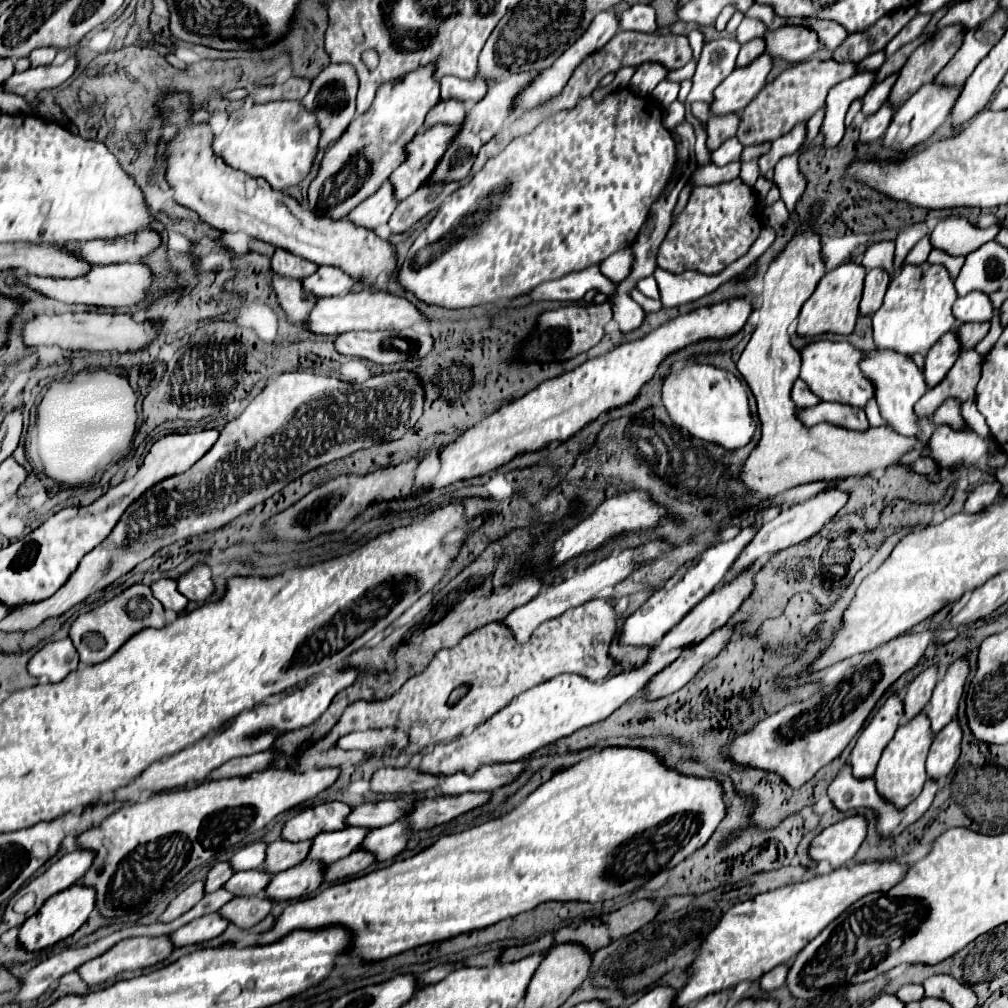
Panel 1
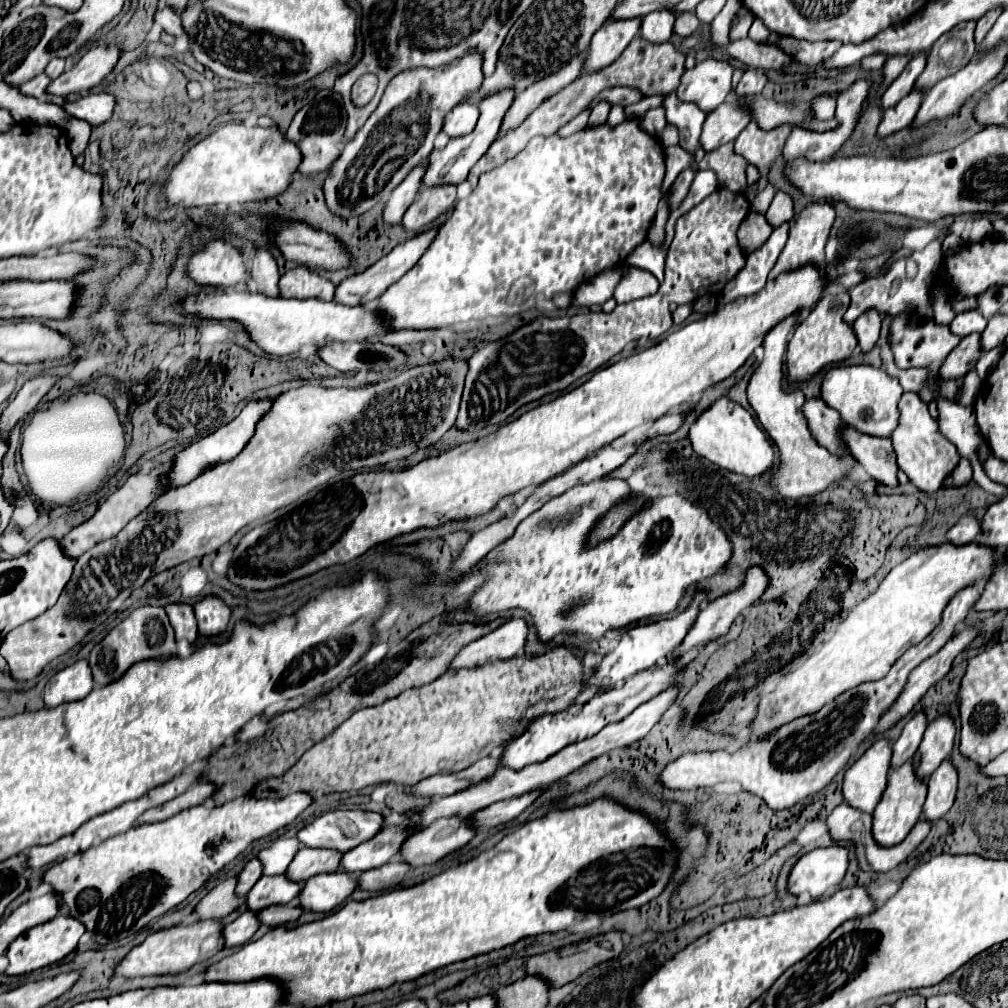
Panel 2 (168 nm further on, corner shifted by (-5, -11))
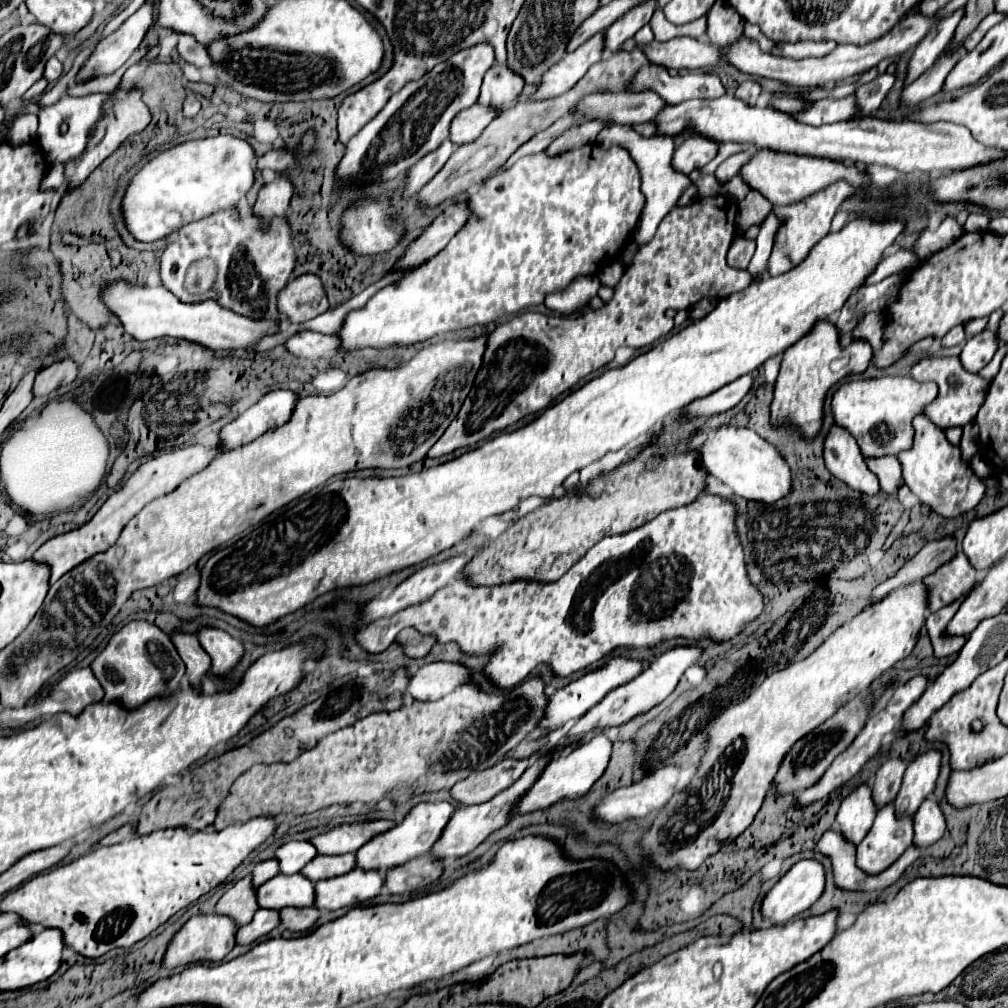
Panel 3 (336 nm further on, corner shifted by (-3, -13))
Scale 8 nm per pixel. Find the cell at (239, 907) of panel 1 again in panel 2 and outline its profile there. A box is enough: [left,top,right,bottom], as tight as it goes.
[260,901,302,927]

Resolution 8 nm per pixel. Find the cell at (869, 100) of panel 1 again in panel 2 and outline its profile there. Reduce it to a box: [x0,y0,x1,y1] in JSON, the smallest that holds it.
[882,51,926,109]

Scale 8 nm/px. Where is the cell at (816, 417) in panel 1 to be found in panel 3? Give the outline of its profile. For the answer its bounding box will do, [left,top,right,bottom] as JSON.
[864,457,902,495]

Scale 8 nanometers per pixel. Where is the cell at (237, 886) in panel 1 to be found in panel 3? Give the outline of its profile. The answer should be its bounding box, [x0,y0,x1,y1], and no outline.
[256,875,314,909]

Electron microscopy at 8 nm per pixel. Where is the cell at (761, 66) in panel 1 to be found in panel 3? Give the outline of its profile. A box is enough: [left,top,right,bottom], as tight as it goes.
[672,135,718,173]

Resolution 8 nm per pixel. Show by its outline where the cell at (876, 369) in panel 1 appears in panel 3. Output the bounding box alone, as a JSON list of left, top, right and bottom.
[898,415,984,517]

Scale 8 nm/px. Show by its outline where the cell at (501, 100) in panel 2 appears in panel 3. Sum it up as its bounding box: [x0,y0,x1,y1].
[478,65,524,115]

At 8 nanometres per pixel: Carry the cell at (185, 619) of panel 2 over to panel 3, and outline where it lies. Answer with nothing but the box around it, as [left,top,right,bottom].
[172,631,210,687]

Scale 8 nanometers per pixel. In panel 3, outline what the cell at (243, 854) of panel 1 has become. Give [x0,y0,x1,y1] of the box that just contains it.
[276,841,316,875]

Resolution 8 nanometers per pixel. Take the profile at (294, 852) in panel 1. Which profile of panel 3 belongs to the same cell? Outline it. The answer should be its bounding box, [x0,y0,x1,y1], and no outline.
[302,853,354,881]

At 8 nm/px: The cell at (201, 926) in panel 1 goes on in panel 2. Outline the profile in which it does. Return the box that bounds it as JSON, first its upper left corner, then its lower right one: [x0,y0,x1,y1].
[224,911,260,947]

